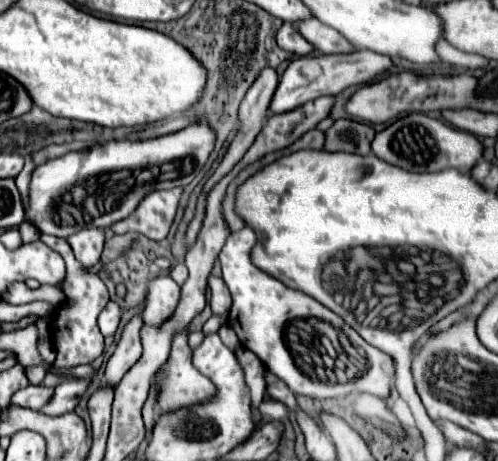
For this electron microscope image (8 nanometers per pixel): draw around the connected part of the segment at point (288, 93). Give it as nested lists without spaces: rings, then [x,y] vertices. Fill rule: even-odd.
[[[358,50],[352,54],[322,54],[322,56],[302,56],[288,64],[286,72],[280,78],[280,84],[272,96],[270,114],[282,114],[290,112],[314,98],[320,96],[334,96],[342,92],[344,88],[352,84],[366,84],[372,82],[378,74],[382,74],[386,68],[392,66],[392,60],[388,56],[370,52],[370,50]]]

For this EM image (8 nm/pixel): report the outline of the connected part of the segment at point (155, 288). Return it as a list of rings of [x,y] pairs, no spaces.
[[[156,276],[148,282],[148,296],[146,296],[146,308],[142,312],[142,318],[150,326],[158,326],[170,316],[178,304],[180,298],[180,286],[168,276]]]

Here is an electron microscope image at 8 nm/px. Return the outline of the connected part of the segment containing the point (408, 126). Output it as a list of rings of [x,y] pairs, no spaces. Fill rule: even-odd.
[[[408,114],[390,124],[386,130],[378,132],[372,140],[372,152],[380,160],[410,172],[438,172],[444,168],[456,168],[468,174],[480,160],[482,150],[482,144],[470,132],[462,132],[448,122],[430,118],[426,114]]]

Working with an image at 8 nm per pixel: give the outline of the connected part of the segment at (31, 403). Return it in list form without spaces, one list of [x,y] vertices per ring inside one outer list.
[[[26,386],[22,390],[18,390],[10,404],[12,406],[20,406],[20,408],[30,408],[30,410],[38,410],[42,408],[42,404],[46,404],[50,400],[50,396],[54,394],[52,388],[44,388],[44,386]]]

